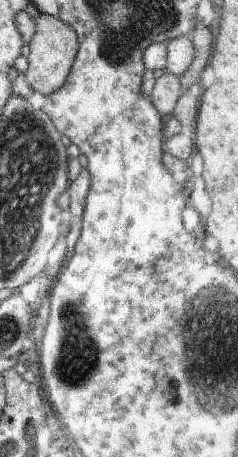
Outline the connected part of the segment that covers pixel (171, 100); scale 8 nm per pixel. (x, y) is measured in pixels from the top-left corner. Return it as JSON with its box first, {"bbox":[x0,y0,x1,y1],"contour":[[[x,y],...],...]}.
{"bbox":[148,73,182,120],"contour":[[[168,73],[156,79],[152,94],[148,99],[159,112],[159,115],[167,120],[182,94],[180,79]]]}

